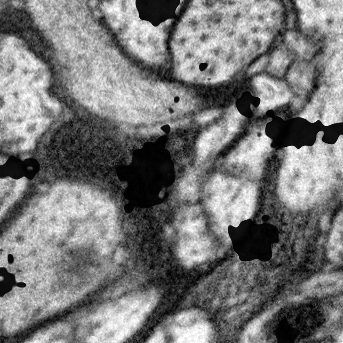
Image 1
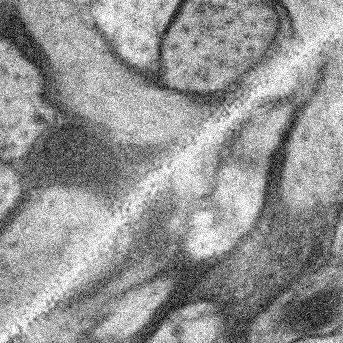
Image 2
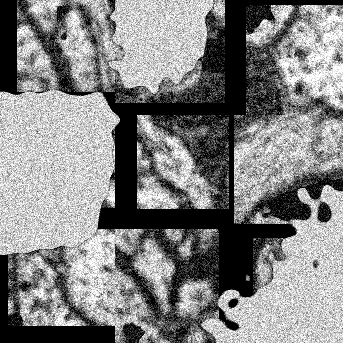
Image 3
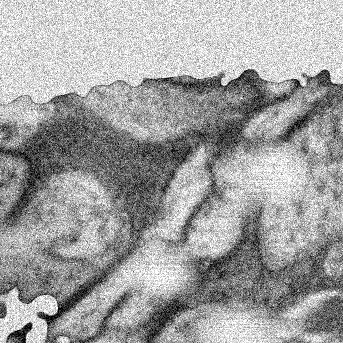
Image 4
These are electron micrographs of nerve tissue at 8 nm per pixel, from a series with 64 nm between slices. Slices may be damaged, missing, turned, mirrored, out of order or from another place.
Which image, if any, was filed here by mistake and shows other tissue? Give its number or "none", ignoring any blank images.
none

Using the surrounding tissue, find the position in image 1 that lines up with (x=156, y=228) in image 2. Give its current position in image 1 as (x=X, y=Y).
(x=150, y=236)

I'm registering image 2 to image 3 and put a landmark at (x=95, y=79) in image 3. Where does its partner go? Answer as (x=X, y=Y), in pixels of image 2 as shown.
(x=157, y=278)

